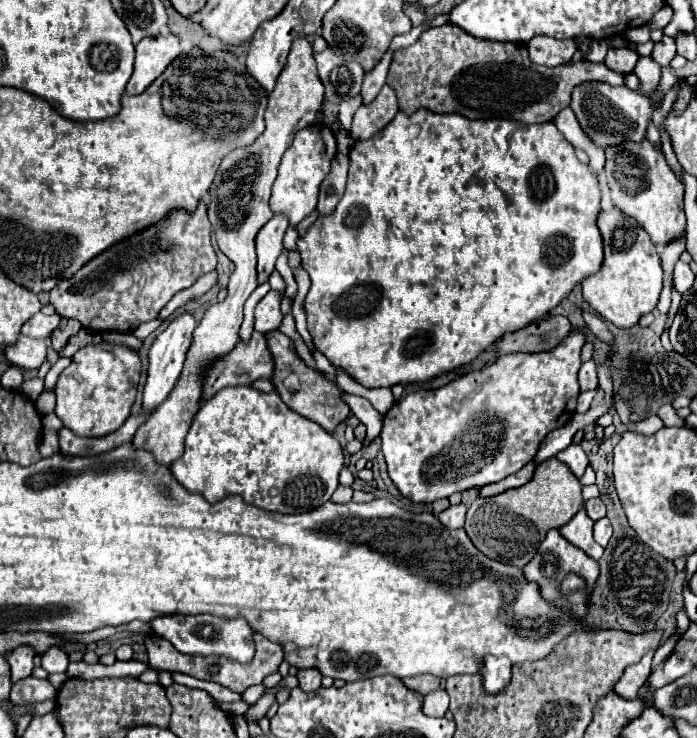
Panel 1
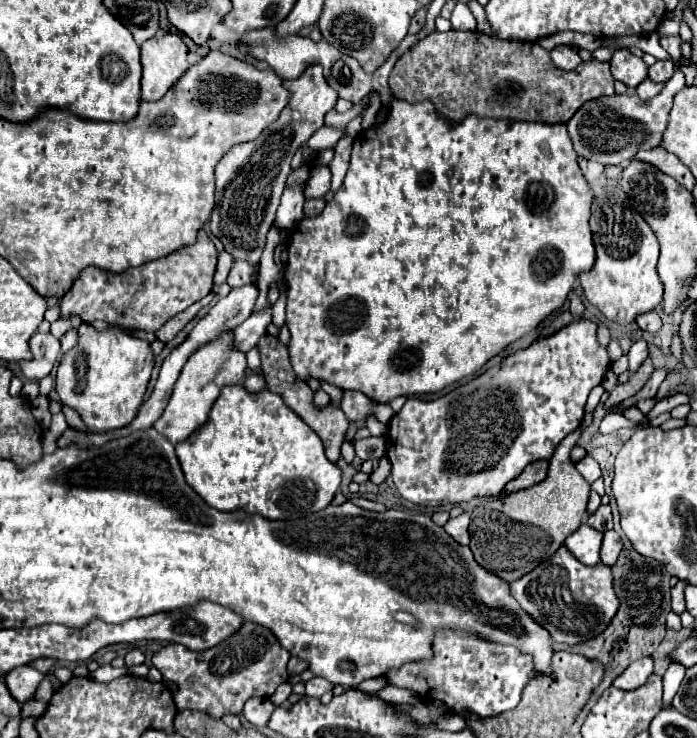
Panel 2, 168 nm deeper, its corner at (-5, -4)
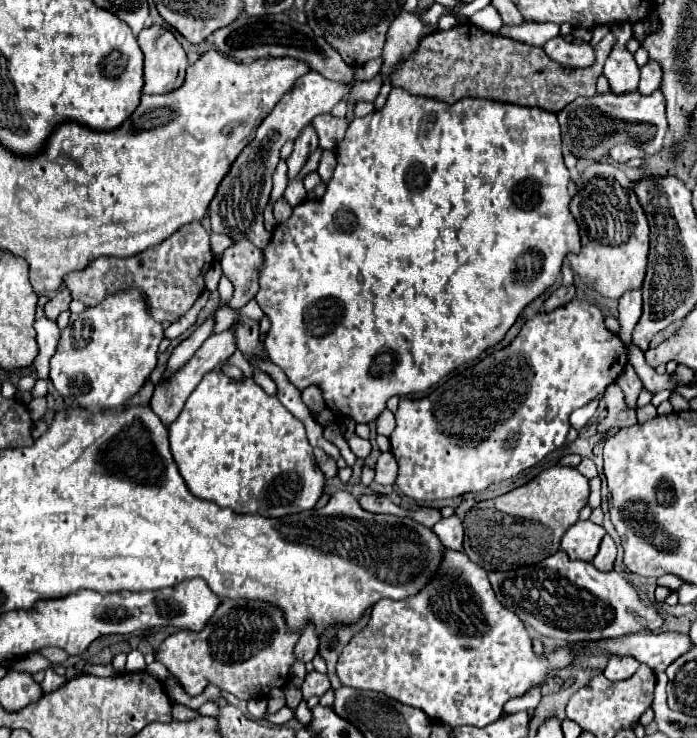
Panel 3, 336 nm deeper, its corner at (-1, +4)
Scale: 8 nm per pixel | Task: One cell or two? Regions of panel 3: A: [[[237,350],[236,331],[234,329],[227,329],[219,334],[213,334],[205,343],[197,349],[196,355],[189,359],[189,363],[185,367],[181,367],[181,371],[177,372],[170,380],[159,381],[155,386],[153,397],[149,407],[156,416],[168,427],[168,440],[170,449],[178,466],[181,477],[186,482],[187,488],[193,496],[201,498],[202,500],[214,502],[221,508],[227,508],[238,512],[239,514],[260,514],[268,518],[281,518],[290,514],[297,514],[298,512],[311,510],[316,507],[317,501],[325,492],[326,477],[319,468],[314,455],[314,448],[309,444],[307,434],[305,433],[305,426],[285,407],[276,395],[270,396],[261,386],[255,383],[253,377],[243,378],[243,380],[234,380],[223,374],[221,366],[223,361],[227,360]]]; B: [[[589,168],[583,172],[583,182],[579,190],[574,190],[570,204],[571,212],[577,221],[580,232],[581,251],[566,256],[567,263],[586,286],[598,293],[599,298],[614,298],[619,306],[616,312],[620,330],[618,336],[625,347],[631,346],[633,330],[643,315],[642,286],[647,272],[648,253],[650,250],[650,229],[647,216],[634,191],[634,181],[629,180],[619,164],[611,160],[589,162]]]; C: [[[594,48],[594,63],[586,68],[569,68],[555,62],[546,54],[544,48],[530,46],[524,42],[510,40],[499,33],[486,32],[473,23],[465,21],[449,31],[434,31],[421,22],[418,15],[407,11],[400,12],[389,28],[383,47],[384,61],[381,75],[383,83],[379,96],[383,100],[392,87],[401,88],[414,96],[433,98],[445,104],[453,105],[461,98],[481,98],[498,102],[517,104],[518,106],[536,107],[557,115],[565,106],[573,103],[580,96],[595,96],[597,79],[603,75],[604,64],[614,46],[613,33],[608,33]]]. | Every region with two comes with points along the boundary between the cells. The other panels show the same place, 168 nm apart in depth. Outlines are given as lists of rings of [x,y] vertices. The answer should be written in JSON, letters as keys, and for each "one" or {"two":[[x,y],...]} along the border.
{"A":{"two":[[220,368],[212,369],[200,380],[184,402],[179,414],[167,426]]},"B":{"two":[[641,290],[629,290],[615,302]]},"C":{"two":[[434,31],[424,35],[416,47],[393,67],[389,77],[392,86]]}}

